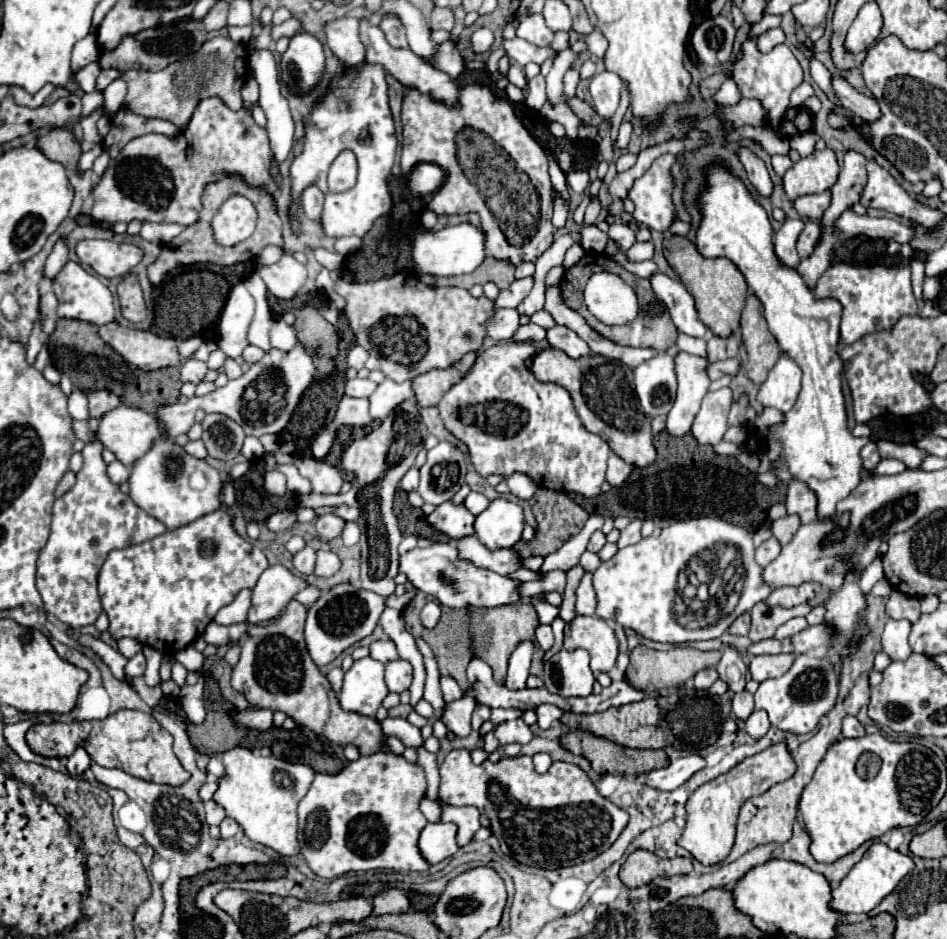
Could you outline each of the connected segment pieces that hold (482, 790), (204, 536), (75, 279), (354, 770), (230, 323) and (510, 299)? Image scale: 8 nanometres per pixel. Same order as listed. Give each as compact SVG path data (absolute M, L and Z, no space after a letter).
M455 749L441 763L439 775L441 801L449 805L475 805L481 811L481 825L489 827L491 833L499 839L501 851L527 867L561 869L589 861L609 849L629 821L627 811L601 797L591 779L577 765L571 763L557 761L545 775L539 775L533 769L531 757L505 757L499 763L485 761L483 765L473 765L467 749Z
M217 509L189 525L167 531L151 541L115 549L107 555L99 571L99 595L103 611L109 617L109 633L113 639L131 637L161 653L177 653L203 635L215 613L229 605L245 587L255 587L259 575L269 567L263 551L245 541L231 525L229 515Z
M69 261L63 271L57 275L57 281L53 285L53 293L59 299L59 317L67 317L67 319L79 319L79 321L87 321L93 325L105 325L115 321L115 309L111 305L111 291L107 289L107 285L103 285L99 281L99 277L87 273L79 263Z
M377 751L363 755L359 761L349 763L341 773L315 773L315 779L307 795L299 801L299 847L315 875L323 879L335 879L349 871L427 871L429 863L417 849L417 839L427 819L419 811L419 801L425 797L425 773L419 765L407 763L401 755L389 751Z
M237 283L227 297L227 303L219 317L219 349L227 357L239 357L247 343L247 327L253 319L255 299L245 289L243 283Z
M525 277L525 279L517 279L513 281L507 289L503 289L497 299L493 301L495 309L513 309L517 307L531 291L533 287L533 277Z

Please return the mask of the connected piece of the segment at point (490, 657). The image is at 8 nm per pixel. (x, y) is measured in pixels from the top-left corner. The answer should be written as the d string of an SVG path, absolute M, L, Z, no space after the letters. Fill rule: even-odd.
M519 603L519 605L501 605L499 609L469 609L471 617L471 633L473 633L473 653L491 665L495 681L505 683L507 675L507 659L513 651L509 643L513 641L533 641L535 643L535 629L539 625L537 613L531 603Z

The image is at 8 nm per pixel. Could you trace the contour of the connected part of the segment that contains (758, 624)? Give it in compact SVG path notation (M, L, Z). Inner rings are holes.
M765 601L757 603L751 609L751 631L749 631L749 639L751 641L763 641L763 639L771 639L775 635L775 629L779 625L783 625L783 621L789 621L793 617L805 617L809 613L809 605L799 605L793 609L781 607L781 605L767 605Z

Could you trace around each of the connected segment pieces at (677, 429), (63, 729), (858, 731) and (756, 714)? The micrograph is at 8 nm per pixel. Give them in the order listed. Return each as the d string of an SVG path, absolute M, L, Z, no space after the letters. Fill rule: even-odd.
M679 351L675 355L675 373L679 381L677 399L673 409L667 415L669 435L685 435L691 429L691 423L699 411L701 399L707 393L707 359Z
M119 709L117 713L105 717L103 721L91 723L39 723L27 731L27 745L33 753L43 757L69 757L77 747L85 747L95 763L101 767L115 767L133 777L151 783L165 783L171 787L183 785L191 773L183 769L179 759L175 757L171 745L173 737L165 731L151 713Z
M847 715L843 719L843 737L863 737L865 735L865 729L863 725L857 721L857 717L853 715Z
M753 711L751 717L745 721L745 731L747 731L753 739L763 737L763 735L769 731L769 727L771 727L771 723L769 723L765 711Z

